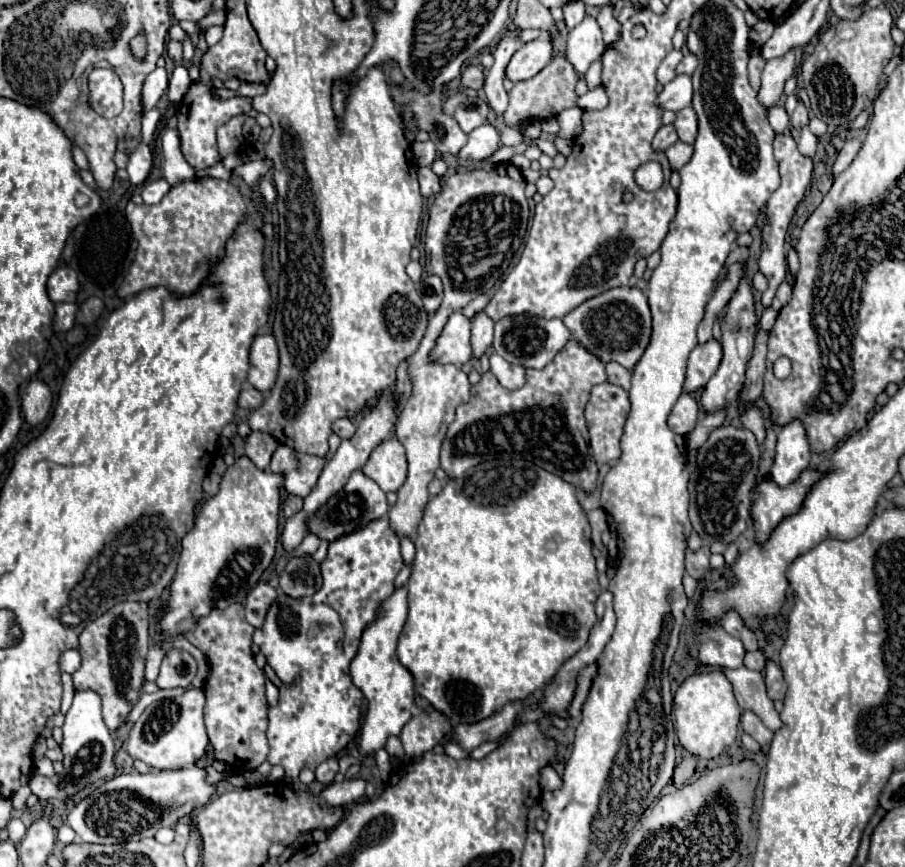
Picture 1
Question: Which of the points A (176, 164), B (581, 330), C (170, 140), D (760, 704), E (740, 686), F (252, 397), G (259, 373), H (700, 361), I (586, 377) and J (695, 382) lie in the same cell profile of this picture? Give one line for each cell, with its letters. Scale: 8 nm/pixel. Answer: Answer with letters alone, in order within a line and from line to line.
A C
B
D E
F
G
H J
I

